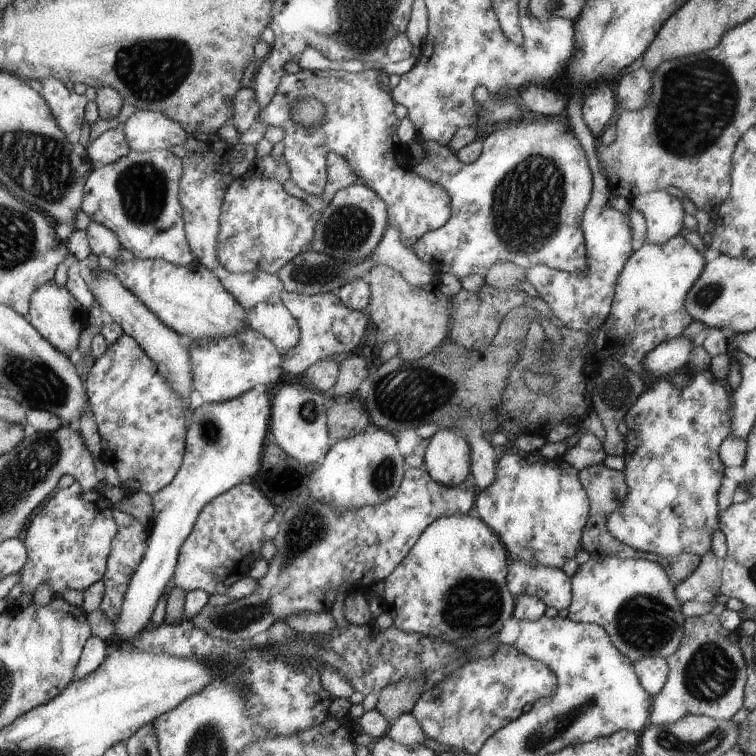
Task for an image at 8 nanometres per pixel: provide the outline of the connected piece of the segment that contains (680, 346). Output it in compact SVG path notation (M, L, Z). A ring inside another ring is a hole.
M683 335L665 341L644 359L644 368L651 373L651 379L668 377L673 371L684 371L694 346L693 340Z

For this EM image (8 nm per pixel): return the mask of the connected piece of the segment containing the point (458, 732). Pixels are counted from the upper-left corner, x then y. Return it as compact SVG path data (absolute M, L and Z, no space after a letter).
M499 643L492 656L469 659L442 682L428 686L411 712L427 738L476 755L496 732L519 719L526 704L552 696L558 687L559 678L546 664L526 656L516 646Z

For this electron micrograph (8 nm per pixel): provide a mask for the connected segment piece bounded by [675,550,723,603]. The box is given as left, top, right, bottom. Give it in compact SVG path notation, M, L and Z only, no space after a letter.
M712 550L701 557L698 568L680 584L675 585L675 593L681 603L695 601L700 592L711 592L719 596L719 583L723 569L722 561Z

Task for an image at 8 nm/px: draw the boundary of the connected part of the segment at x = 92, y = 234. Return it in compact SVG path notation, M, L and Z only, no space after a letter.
M90 222L85 230L92 250L91 254L98 256L103 263L118 260L120 250L123 248L120 246L119 236L116 236L116 233L96 222Z

